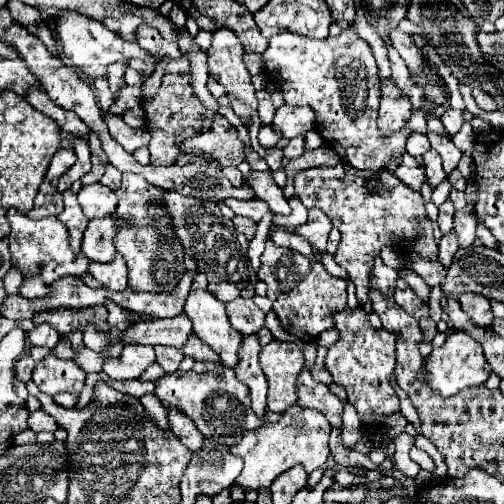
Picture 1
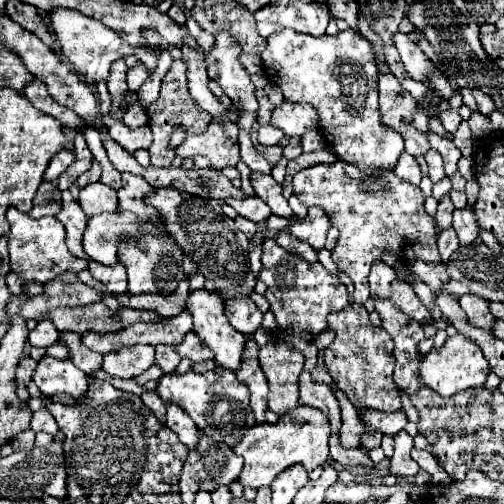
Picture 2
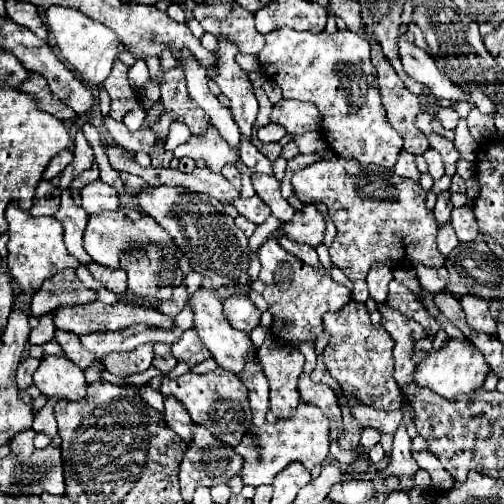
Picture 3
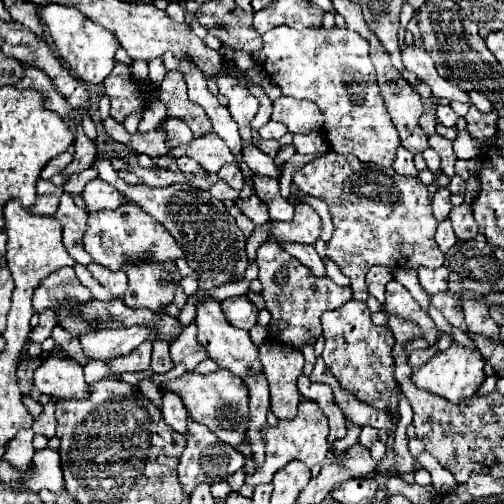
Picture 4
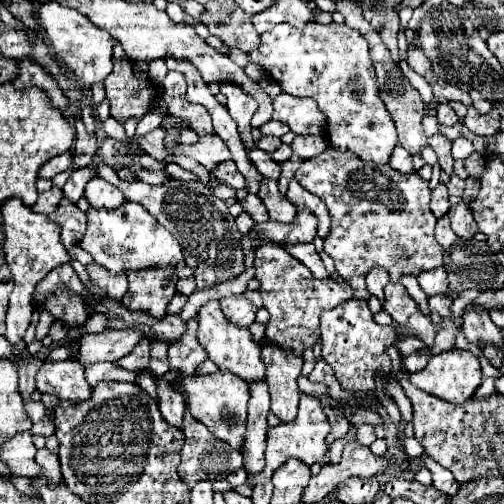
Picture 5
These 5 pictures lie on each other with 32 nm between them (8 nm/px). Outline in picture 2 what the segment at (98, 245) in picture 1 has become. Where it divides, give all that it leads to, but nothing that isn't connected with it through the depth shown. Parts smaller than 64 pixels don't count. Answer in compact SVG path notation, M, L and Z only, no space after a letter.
M102 212L88 220L82 246L94 262L114 266L118 262L118 248L124 242L122 236L130 234L138 238L144 230L158 238L166 236L152 222L140 224L140 218L132 212Z

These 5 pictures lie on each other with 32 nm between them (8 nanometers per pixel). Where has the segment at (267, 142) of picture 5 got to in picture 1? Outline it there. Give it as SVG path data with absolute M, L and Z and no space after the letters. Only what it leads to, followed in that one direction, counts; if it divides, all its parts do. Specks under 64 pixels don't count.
M258 144L256 152L268 162L270 170L278 170L280 168L280 160L282 160L282 150L280 148L276 148L276 146L274 148L264 148L264 146Z

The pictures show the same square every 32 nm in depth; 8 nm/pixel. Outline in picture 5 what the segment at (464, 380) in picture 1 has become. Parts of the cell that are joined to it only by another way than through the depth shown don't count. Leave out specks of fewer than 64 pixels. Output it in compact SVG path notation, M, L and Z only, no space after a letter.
M452 350L452 352L442 352L442 354L436 354L428 360L426 368L410 374L410 382L414 386L418 386L420 390L428 392L428 394L434 394L438 398L442 398L444 402L450 402L454 406L462 406L470 396L472 392L480 386L482 382L482 372L480 372L480 364L478 364L478 358L468 352L468 350Z

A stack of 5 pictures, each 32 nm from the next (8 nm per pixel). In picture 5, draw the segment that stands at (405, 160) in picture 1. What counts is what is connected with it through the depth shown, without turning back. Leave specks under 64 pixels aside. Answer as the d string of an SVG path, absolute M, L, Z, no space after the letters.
M396 144L394 150L392 150L392 154L390 154L390 166L394 170L398 170L398 172L414 172L410 152L406 152L400 144Z

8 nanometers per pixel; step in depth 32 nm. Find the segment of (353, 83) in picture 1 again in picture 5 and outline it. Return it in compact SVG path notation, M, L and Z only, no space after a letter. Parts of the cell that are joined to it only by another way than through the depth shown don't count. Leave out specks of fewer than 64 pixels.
M310 22L304 28L278 24L260 36L258 48L248 52L248 60L260 64L284 92L310 96L328 118L328 140L338 148L354 152L362 160L386 164L396 146L396 130L378 96L368 42L346 24Z

